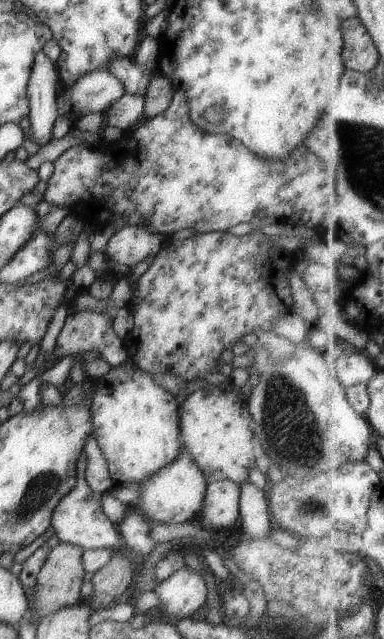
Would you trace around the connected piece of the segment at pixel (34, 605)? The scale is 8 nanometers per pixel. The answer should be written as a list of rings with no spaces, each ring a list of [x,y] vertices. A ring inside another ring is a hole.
[[[60,542],[57,546],[52,547],[48,552],[40,572],[37,576],[37,583],[34,586],[34,594],[30,600],[30,610],[41,620],[46,614],[56,612],[64,606],[72,606],[82,601],[80,592],[84,584],[85,570],[83,567],[83,548],[66,542]]]

